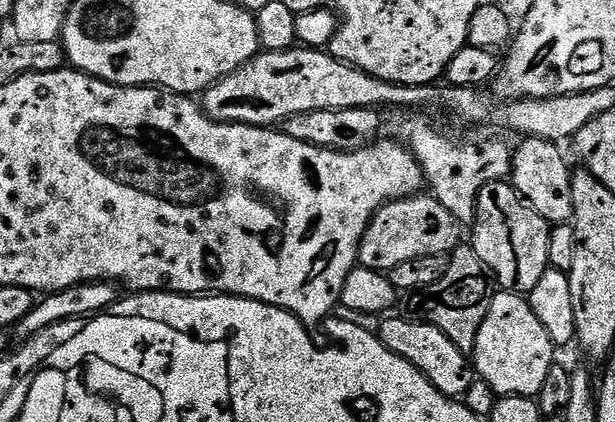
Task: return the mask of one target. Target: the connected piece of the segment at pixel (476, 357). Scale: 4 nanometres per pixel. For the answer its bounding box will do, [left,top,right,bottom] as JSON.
[471,291,555,397]

